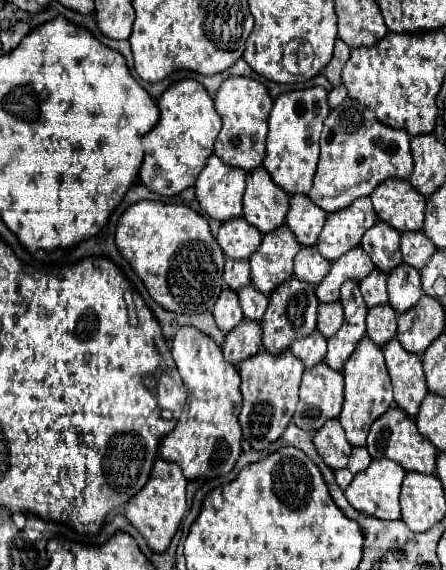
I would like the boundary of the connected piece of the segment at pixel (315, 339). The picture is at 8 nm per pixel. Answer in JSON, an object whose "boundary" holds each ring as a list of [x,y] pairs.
{"boundary":[[[314,330],[308,338],[302,338],[302,340],[296,340],[290,348],[294,352],[296,358],[302,360],[302,364],[306,368],[312,368],[320,362],[324,362],[324,354],[326,354],[326,338]]]}

